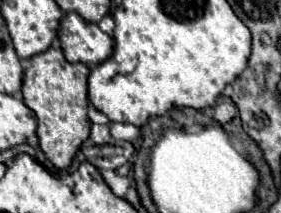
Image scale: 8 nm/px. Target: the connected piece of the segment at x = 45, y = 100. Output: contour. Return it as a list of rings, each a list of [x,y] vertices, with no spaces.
[[[49,47],[45,53],[31,57],[23,73],[23,103],[37,113],[39,145],[57,169],[67,169],[71,165],[91,131],[91,121],[87,117],[87,77],[89,67],[83,63],[69,63],[61,47]]]

